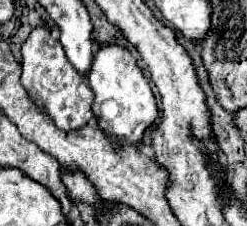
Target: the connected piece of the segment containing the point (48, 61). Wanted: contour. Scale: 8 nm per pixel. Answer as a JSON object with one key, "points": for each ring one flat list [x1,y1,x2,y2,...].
{"points":[[35,28,21,46,23,54,23,76,21,84,27,88,29,96,53,118,55,126,61,130,75,130,93,120,93,90,89,88,85,76,81,76,67,60,61,42,53,38,51,30]]}

